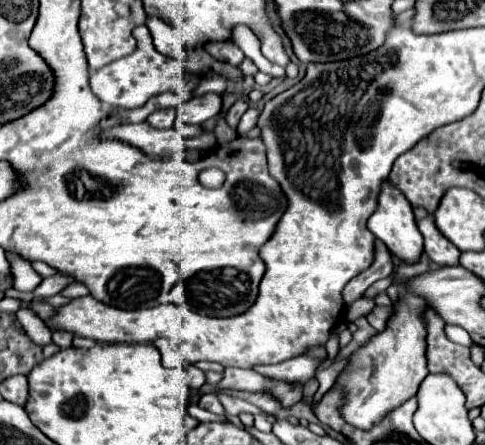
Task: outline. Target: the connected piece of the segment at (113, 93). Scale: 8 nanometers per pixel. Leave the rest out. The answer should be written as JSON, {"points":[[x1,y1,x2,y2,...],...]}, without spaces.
{"points":[[137,26,133,30,133,36,137,41,135,52,91,74,91,90,107,106,119,106,125,110,141,108,151,96,157,96,163,92,181,92,187,84,189,74,183,72,183,68,179,68,179,62,175,58,159,54,153,46,153,38,147,26]]}

